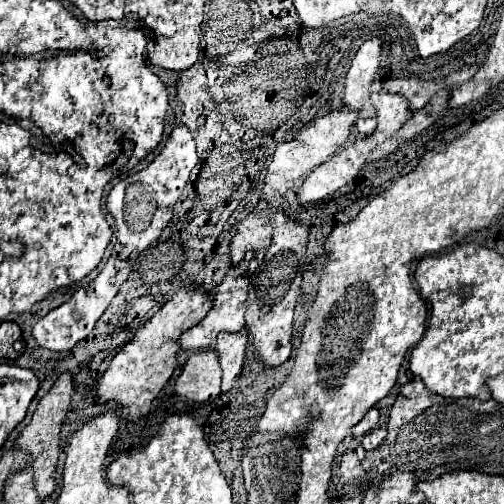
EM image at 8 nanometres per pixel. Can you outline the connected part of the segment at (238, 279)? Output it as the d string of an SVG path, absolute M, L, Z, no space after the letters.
M243 261L241 265L237 265L217 287L215 287L215 299L213 299L213 307L207 313L207 317L193 329L185 331L181 335L181 349L207 349L211 347L211 343L217 339L217 335L225 329L229 331L239 331L245 327L245 311L247 311L247 293L249 293L249 277L247 277L247 269L249 263Z

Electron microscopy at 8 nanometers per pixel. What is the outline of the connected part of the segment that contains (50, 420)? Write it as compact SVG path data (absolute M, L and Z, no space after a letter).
M67 371L55 381L51 391L39 401L31 423L23 429L23 433L15 441L17 449L29 451L31 457L33 457L33 475L35 475L35 485L37 485L37 493L39 493L41 499L47 499L57 487L55 471L57 471L57 461L59 461L59 435L61 435L63 419L69 411L71 393L73 393L73 375Z

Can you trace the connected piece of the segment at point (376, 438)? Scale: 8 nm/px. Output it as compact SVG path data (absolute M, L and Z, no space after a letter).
M375 427L371 433L367 433L365 437L363 437L363 441L361 441L361 445L367 449L367 451L371 451L371 449L377 449L381 443L383 443L383 439L385 439L385 435L387 435L387 427Z

